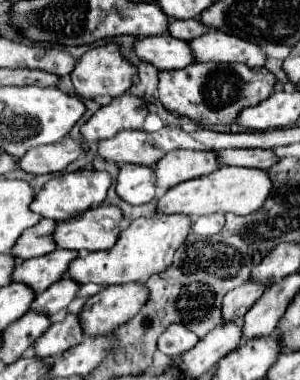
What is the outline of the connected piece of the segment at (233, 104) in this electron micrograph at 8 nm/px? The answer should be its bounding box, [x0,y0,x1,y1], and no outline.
[159,63,277,125]

